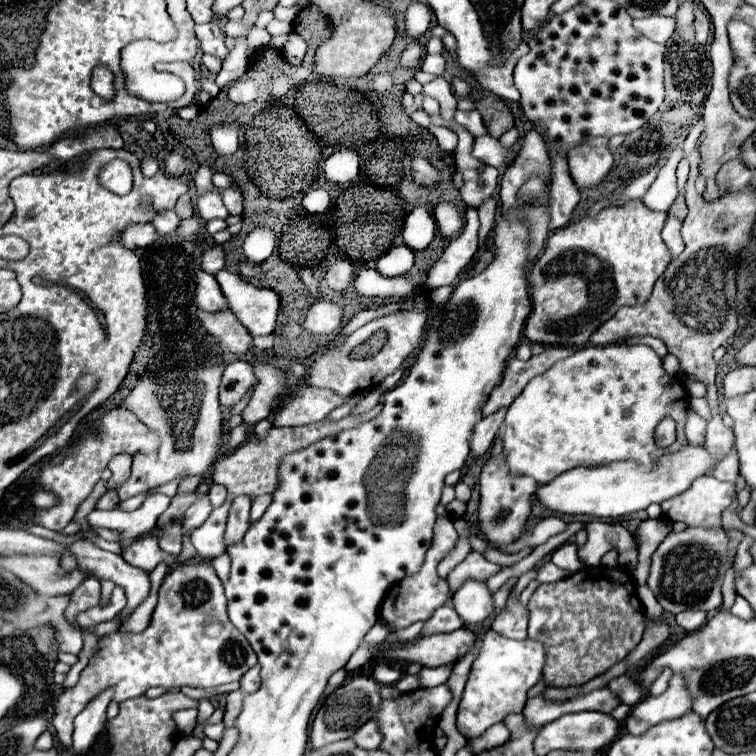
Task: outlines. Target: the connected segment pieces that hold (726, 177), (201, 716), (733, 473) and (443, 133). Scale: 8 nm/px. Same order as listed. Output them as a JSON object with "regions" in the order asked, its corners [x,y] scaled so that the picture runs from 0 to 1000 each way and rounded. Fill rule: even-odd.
{"regions":[[[[980,209],[964,212],[964,217],[956,217],[948,228],[948,246],[954,257],[983,251],[991,246],[996,235],[996,222],[991,222]]],[[[266,926],[266,931],[263,931],[263,944],[261,944],[261,960],[269,960],[274,952],[276,952],[276,947],[282,944],[282,931],[279,931],[279,926]]],[[[967,598],[959,608],[954,608],[954,614],[948,616],[948,622],[943,624],[943,630],[948,635],[959,635],[959,638],[972,638],[978,632],[978,608],[975,601]]],[[[569,165],[566,172],[578,183],[581,188],[581,196],[586,201],[599,201],[602,193],[604,193],[604,177],[593,169],[577,165]]]]}

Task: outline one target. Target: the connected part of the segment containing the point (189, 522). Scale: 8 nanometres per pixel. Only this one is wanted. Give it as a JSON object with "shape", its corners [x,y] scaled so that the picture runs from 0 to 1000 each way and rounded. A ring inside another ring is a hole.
{"shape":[[[263,656],[261,664],[255,669],[247,672],[247,677],[242,680],[242,688],[239,688],[239,698],[242,698],[242,706],[250,706],[253,701],[263,698],[274,683],[279,680],[279,667],[276,667],[276,659],[274,656]]]}

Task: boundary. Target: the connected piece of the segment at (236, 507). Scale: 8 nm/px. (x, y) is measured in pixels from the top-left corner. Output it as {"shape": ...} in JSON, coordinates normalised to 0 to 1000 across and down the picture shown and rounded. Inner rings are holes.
{"shape":[[[313,656],[308,661],[308,669],[303,675],[300,701],[298,701],[298,722],[321,714],[321,706],[329,698],[329,672],[332,672],[332,661],[327,656]]]}

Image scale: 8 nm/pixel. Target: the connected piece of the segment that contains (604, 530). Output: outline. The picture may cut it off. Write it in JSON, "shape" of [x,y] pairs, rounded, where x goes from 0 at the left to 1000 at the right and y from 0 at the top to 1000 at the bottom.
{"shape":[[[779,690],[776,693],[776,717],[766,725],[766,741],[771,749],[792,749],[798,733],[803,733],[808,725],[819,728],[819,746],[827,754],[840,754],[843,743],[843,728],[837,722],[837,709],[829,698],[821,693],[806,693],[806,690]]]}

